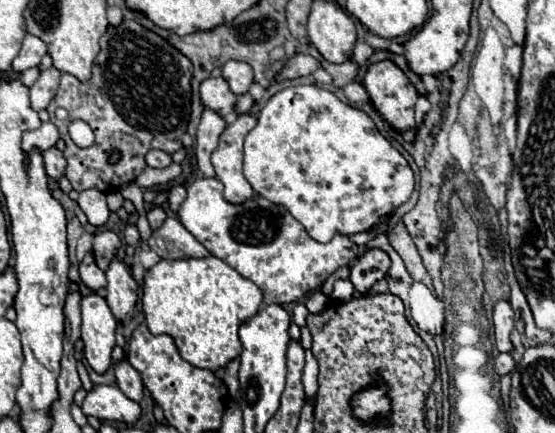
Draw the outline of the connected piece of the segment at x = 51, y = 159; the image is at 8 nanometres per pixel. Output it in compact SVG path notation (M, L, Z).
M51 148L43 154L43 162L45 162L45 172L51 180L59 182L59 178L65 176L65 170L67 170L67 162L63 158L63 154L57 150L57 148Z

